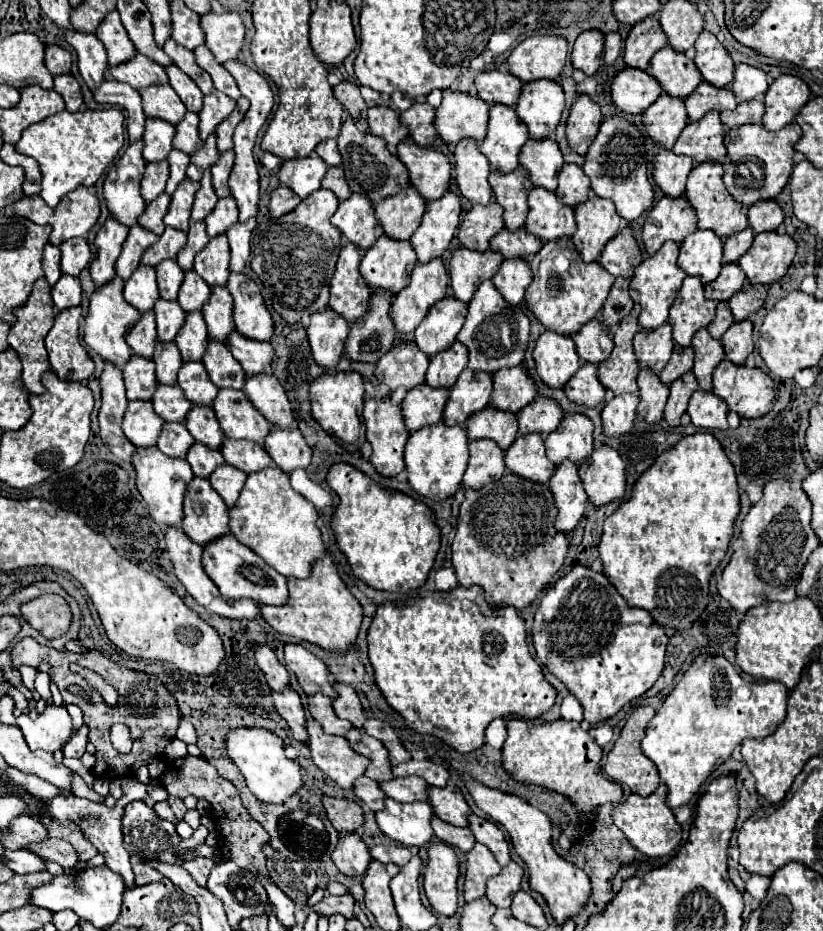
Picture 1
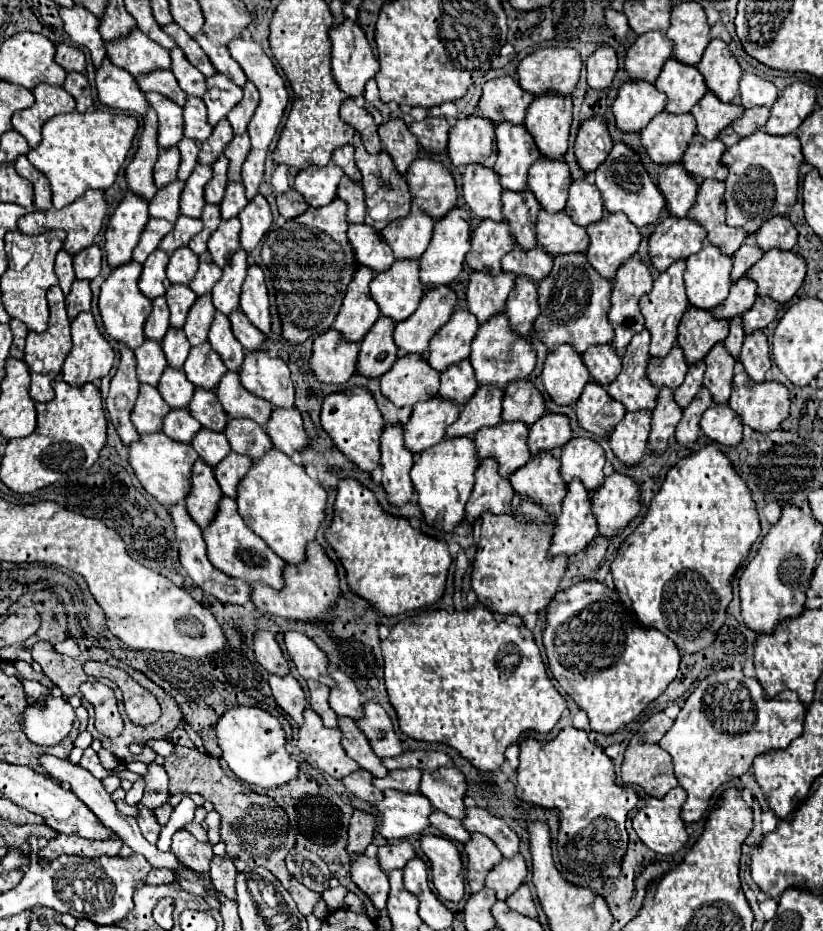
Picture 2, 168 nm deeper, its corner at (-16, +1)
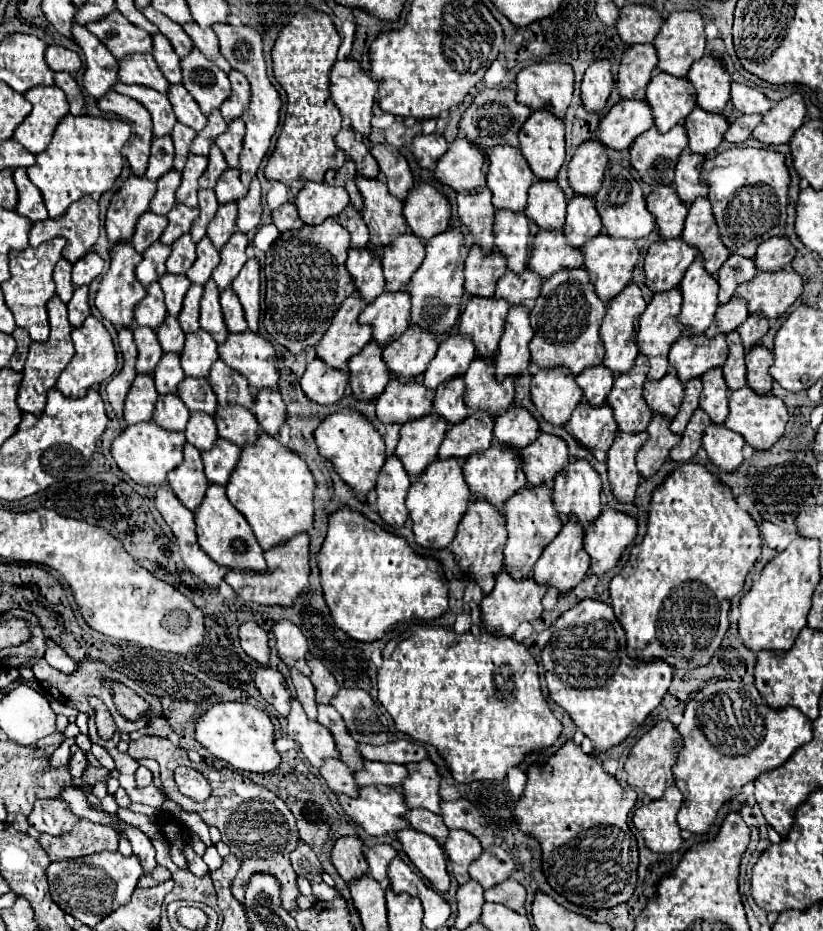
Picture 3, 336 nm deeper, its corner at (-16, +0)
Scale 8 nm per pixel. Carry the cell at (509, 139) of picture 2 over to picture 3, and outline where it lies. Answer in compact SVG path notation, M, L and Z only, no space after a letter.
M498 145L496 149L492 149L492 153L488 155L490 167L488 167L488 189L492 191L492 205L494 211L514 211L514 213L522 213L524 205L526 205L526 193L532 187L532 183L536 181L534 173L530 171L526 159L522 157L520 149L512 149L510 145Z

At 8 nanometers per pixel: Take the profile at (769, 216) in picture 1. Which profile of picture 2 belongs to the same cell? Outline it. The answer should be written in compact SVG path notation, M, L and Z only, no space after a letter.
M780 214L780 216L774 216L774 218L766 220L754 236L756 236L756 242L762 250L768 250L768 248L792 250L792 246L796 244L798 232L792 226L790 218Z

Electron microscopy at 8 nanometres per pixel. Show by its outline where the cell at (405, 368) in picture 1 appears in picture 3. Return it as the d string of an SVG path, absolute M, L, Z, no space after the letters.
M390 381L380 399L376 401L376 417L384 425L404 425L412 419L430 415L432 401L434 391L418 381L412 381L412 385L396 385L396 381Z

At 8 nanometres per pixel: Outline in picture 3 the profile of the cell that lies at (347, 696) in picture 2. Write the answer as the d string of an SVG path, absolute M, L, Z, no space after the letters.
M308 659L308 667L310 667L310 681L316 689L316 701L324 701L326 705L330 703L330 699L338 693L338 683L332 677L332 673L328 673L328 669L318 661L318 659Z

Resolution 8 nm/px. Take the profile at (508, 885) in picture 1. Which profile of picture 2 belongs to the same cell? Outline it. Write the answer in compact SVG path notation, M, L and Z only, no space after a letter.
M516 854L510 860L502 860L500 866L492 868L492 872L486 878L486 886L492 888L498 896L498 900L506 900L512 892L516 892L528 876L528 866L522 858L522 854Z

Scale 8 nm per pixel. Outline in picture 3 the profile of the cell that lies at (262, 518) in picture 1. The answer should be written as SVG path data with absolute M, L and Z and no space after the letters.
M258 431L258 439L242 447L240 459L224 489L230 503L244 515L260 547L266 551L312 527L314 487L314 475L308 465L294 451L280 445L278 439Z

